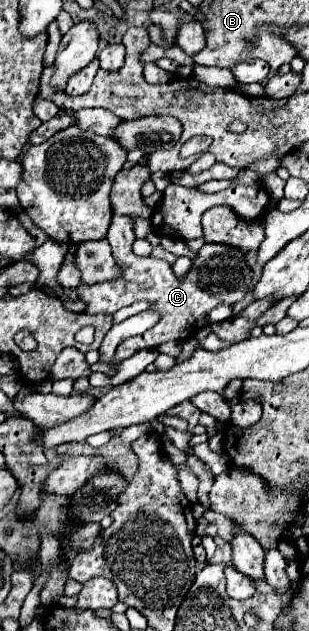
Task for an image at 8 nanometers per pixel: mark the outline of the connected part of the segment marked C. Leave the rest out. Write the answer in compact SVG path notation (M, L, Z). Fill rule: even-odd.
M114 215L110 229L108 229L108 241L112 247L112 255L116 259L116 265L120 267L120 275L110 281L86 285L78 285L78 297L86 303L86 313L116 313L120 307L132 305L136 301L150 301L150 309L158 311L160 321L146 333L128 337L120 343L116 357L120 361L128 359L132 353L140 349L156 349L158 345L166 341L188 341L192 339L202 327L208 325L208 313L222 305L226 299L226 305L234 305L242 301L250 289L252 289L252 269L246 263L246 251L224 245L224 243L206 243L196 259L192 261L190 271L184 277L176 277L170 269L168 261L154 259L154 257L136 257L132 253L134 243L134 220L122 215Z

